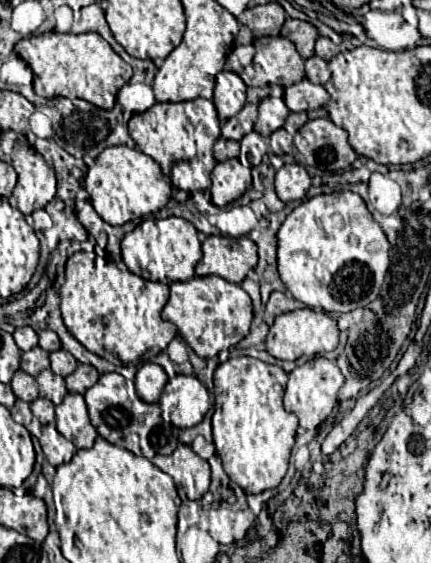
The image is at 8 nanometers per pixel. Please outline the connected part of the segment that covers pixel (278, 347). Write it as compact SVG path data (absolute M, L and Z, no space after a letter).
M300 308L286 314L280 314L270 326L270 334L266 336L266 352L280 360L298 360L300 356L314 356L338 346L338 326L336 322L324 314L322 310Z

